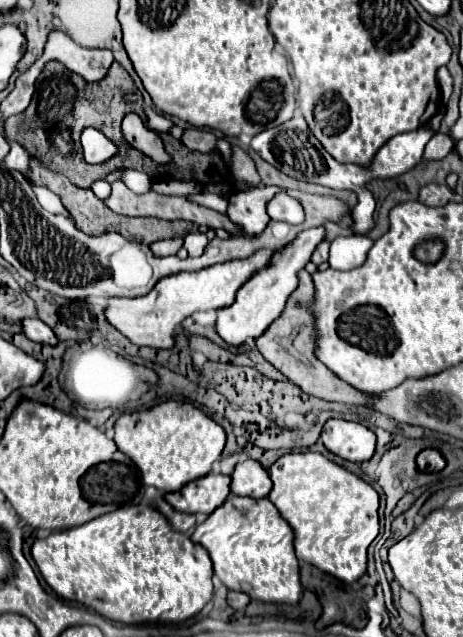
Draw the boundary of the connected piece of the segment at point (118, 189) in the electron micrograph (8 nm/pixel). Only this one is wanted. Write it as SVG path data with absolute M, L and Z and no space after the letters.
M119 178L111 184L111 194L107 200L107 208L111 208L113 212L117 214L123 214L123 216L153 216L153 218L161 218L161 220L187 220L187 222L193 222L197 226L211 226L211 228L225 228L227 232L237 237L241 228L235 224L231 224L231 221L225 214L219 214L215 210L209 210L205 206L199 206L183 196L163 196L163 194L157 194L157 192L147 192L147 194L135 194L131 192L125 182Z

